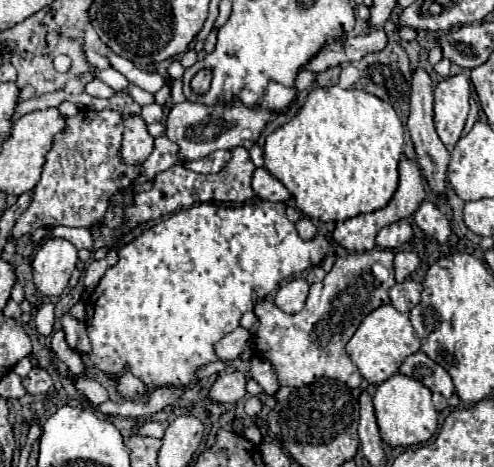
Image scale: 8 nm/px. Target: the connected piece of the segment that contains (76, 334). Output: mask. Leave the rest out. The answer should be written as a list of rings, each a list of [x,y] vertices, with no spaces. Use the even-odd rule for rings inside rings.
[[[64,314],[62,330],[66,332],[66,342],[70,344],[70,348],[82,354],[90,352],[90,338],[86,336],[86,326],[82,322],[74,320],[70,314]]]

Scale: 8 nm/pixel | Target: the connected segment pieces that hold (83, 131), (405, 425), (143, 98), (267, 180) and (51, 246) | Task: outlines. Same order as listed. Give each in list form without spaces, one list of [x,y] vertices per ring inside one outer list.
[[[80,110],[76,116],[66,118],[68,128],[64,132],[60,132],[54,138],[52,150],[46,156],[46,164],[42,170],[42,178],[34,188],[34,196],[32,202],[28,206],[28,210],[16,220],[10,236],[12,238],[22,238],[30,232],[34,232],[36,228],[50,228],[50,226],[84,226],[90,228],[90,224],[98,222],[104,218],[106,208],[110,204],[110,198],[122,190],[124,186],[130,186],[140,172],[140,166],[130,166],[130,164],[122,164],[120,158],[120,142],[122,142],[122,116],[114,110]]]
[[[394,374],[378,384],[372,402],[382,440],[390,446],[414,446],[428,442],[438,428],[438,412],[432,404],[432,392],[422,382],[410,376]]]
[[[134,84],[128,88],[128,94],[130,94],[132,100],[134,100],[136,104],[140,104],[140,106],[144,106],[144,104],[152,104],[152,102],[154,102],[154,96],[152,96],[150,92],[146,92],[146,90],[142,90],[142,88],[134,86]]]
[[[256,168],[252,174],[252,190],[270,202],[286,202],[290,198],[290,192],[284,188],[282,182],[278,182],[266,168]]]
[[[48,240],[32,260],[32,280],[40,294],[60,296],[76,268],[78,250],[68,240]]]

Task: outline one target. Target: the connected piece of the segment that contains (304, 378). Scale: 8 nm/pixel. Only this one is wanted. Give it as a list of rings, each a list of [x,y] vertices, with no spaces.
[[[370,250],[336,258],[334,268],[326,274],[326,278],[310,286],[306,306],[298,314],[284,314],[272,300],[262,300],[254,308],[254,314],[260,322],[254,330],[256,352],[278,368],[278,378],[282,386],[302,386],[310,384],[316,378],[336,378],[352,389],[360,386],[362,376],[346,356],[344,348],[360,322],[376,308],[390,302],[390,286],[378,286],[370,268],[374,262],[390,266],[392,258],[394,250]]]

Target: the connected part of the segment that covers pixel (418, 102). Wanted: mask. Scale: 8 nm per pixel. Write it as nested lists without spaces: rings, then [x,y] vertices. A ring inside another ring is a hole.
[[[414,70],[412,74],[412,96],[410,96],[410,116],[408,116],[408,130],[418,154],[418,166],[422,168],[422,174],[428,182],[428,186],[432,188],[432,192],[436,196],[444,194],[446,188],[446,172],[448,172],[448,162],[450,162],[450,152],[448,148],[442,144],[442,140],[436,134],[434,128],[434,93],[432,87],[432,80],[428,73],[424,70]],[[420,74],[420,76],[416,76]]]

